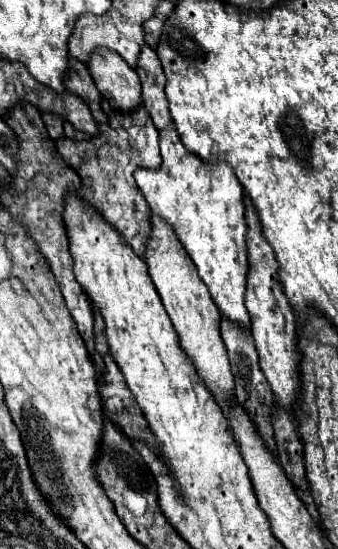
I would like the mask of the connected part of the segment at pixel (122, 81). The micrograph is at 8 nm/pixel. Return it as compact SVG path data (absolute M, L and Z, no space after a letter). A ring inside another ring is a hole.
M98 49L94 57L86 63L96 89L102 93L104 99L108 99L112 109L118 111L132 111L142 103L142 91L140 91L140 79L118 53L112 49Z

